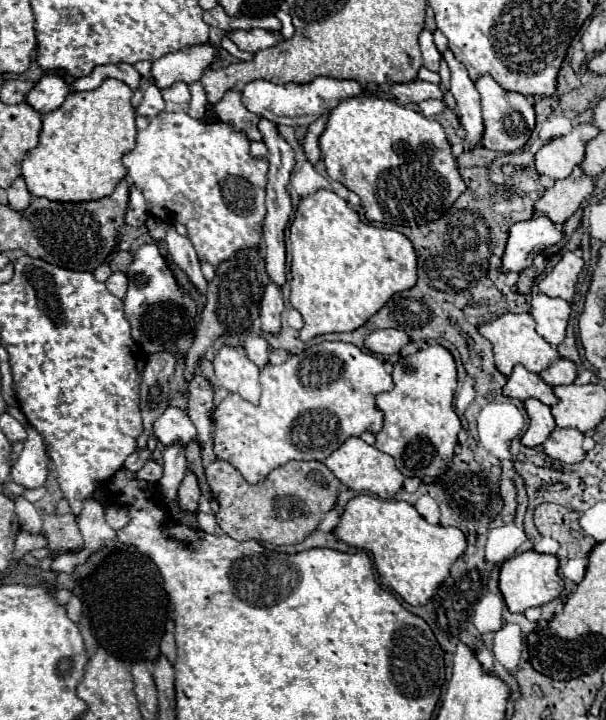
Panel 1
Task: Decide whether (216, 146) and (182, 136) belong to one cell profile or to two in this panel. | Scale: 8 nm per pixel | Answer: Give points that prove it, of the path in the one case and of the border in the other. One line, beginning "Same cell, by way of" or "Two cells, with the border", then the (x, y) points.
Same cell, by way of (198, 138)

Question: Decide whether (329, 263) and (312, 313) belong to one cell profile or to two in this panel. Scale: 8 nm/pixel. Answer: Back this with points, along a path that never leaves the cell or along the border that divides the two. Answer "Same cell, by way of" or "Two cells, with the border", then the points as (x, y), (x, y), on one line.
Same cell, by way of (306, 294)

